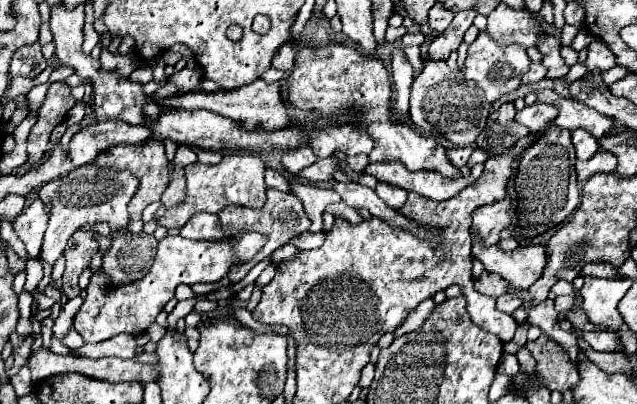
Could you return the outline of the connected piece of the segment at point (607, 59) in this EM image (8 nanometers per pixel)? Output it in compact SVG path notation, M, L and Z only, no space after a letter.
M594 39L590 43L590 51L588 51L588 71L592 69L600 69L600 71L606 71L606 69L612 69L616 65L614 61L614 55L608 51L608 47L604 45L604 41L600 39Z

